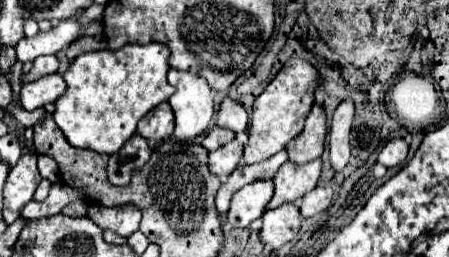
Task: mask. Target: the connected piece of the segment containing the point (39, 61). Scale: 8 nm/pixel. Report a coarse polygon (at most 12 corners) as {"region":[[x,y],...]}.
{"region":[[55,55],[33,61],[21,83],[37,81],[59,69]]}

